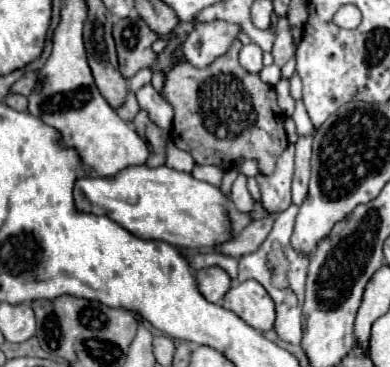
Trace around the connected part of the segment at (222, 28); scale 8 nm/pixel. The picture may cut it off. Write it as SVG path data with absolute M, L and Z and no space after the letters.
M215 19L207 23L195 21L193 31L189 33L183 45L185 59L197 69L205 69L217 57L225 55L231 49L239 33L241 33L239 25L223 21L223 19Z

